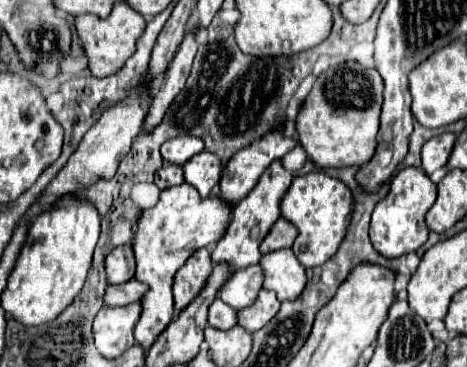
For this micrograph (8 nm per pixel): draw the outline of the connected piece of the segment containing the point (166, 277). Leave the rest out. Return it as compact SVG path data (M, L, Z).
M186 183L164 189L160 193L158 203L142 211L132 239L132 249L136 257L136 279L148 285L148 291L140 299L142 315L134 329L134 337L142 347L148 349L174 317L172 299L174 273L186 263L186 259L196 249L208 247L210 243L218 241L226 233L230 217L232 209L226 207L220 199L216 197L200 199L198 191Z

